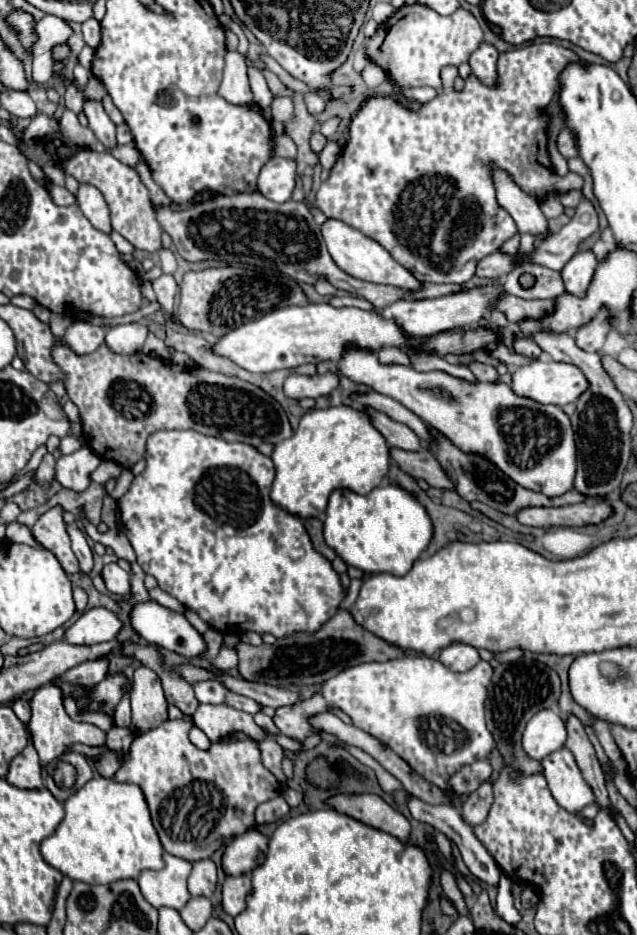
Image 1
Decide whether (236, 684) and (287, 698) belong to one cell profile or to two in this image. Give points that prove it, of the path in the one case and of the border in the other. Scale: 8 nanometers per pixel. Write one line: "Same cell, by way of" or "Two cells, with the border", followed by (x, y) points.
Same cell, by way of (248, 685)

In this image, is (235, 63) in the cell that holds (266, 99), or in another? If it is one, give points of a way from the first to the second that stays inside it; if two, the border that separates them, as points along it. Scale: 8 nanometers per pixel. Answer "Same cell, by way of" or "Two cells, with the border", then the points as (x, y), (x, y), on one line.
Two cells, with the border (250, 64), (250, 66), (247, 68), (249, 84), (252, 90), (252, 95), (254, 96), (256, 103), (259, 105), (259, 108)

